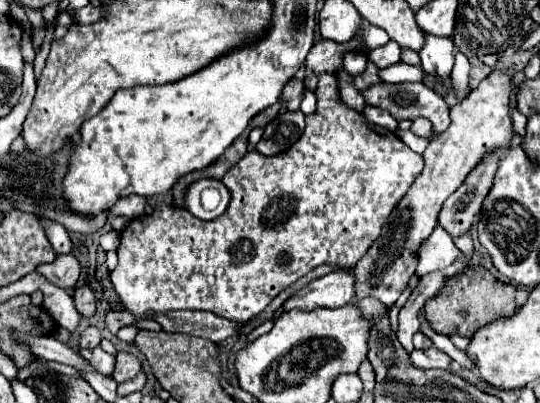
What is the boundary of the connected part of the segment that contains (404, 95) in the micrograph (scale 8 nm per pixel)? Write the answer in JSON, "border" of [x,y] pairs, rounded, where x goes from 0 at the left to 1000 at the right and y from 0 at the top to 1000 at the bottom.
{"border":[[[704,206],[670,236],[678,256],[715,270],[730,295],[796,295],[804,330],[819,330],[833,310],[833,266],[819,236],[793,221],[785,206]]]}

